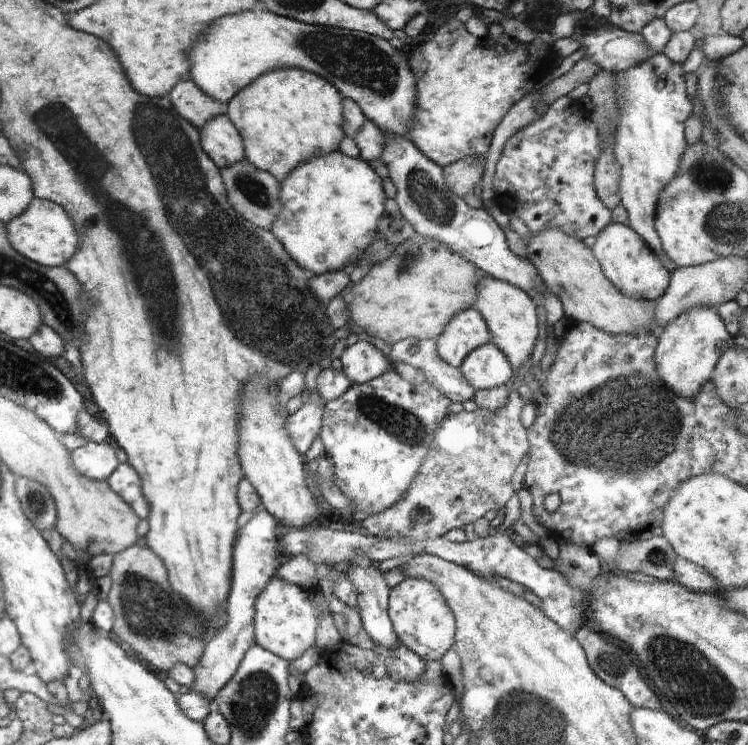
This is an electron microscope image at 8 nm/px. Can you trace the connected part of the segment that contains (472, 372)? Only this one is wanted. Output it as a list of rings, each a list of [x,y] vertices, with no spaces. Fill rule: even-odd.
[[[492,342],[472,350],[459,370],[474,391],[510,385],[516,380],[510,362]]]

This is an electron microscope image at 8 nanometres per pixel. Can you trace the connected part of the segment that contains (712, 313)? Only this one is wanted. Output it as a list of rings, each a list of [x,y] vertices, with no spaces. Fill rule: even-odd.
[[[700,305],[680,314],[664,328],[657,338],[654,361],[661,380],[682,397],[696,397],[699,389],[710,379],[718,360],[732,344],[716,307]]]

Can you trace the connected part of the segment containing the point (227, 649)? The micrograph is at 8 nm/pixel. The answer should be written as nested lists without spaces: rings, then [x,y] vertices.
[[[263,508],[258,509],[245,520],[250,520],[240,534],[238,546],[234,548],[232,564],[232,590],[225,606],[225,623],[212,631],[205,644],[204,655],[196,666],[194,685],[191,690],[203,693],[213,701],[215,695],[231,680],[246,652],[255,644],[254,612],[255,601],[267,583],[277,574],[276,557],[281,549],[278,544],[280,525]]]

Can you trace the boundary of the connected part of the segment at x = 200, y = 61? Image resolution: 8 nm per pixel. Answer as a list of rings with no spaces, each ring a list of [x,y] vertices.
[[[259,7],[248,12],[238,12],[234,16],[222,16],[197,37],[187,54],[191,63],[191,80],[218,103],[227,104],[242,88],[264,73],[281,67],[295,67],[327,79],[342,96],[356,102],[364,117],[372,120],[384,134],[393,133],[409,138],[407,135],[415,112],[415,77],[410,71],[406,55],[382,38],[361,31],[300,23]]]

